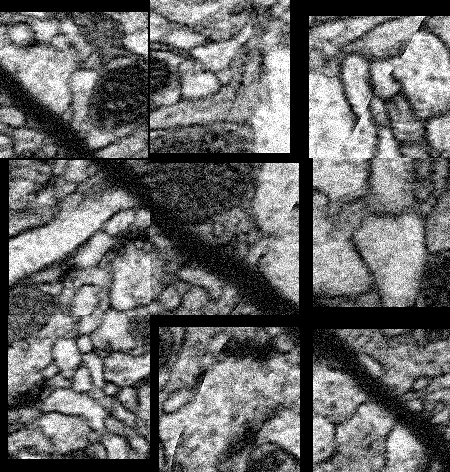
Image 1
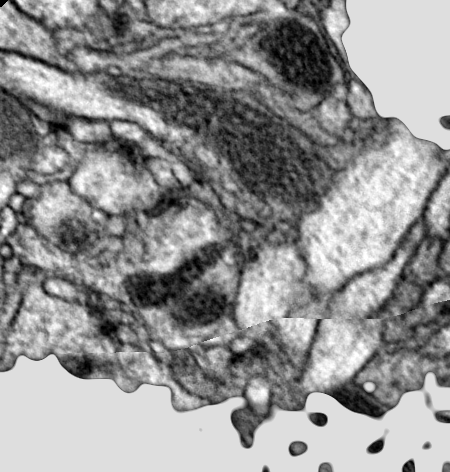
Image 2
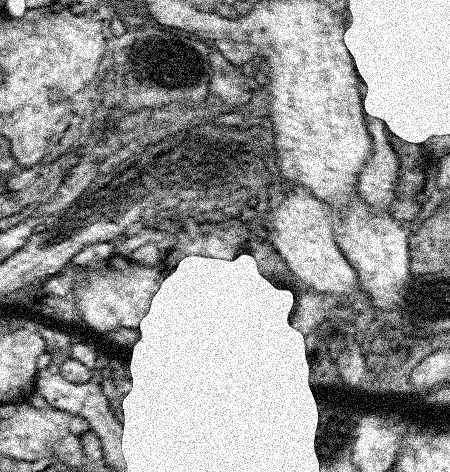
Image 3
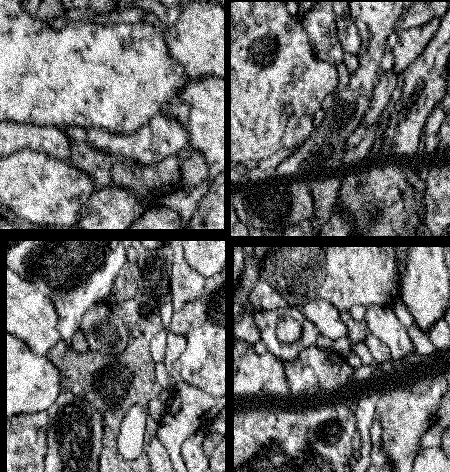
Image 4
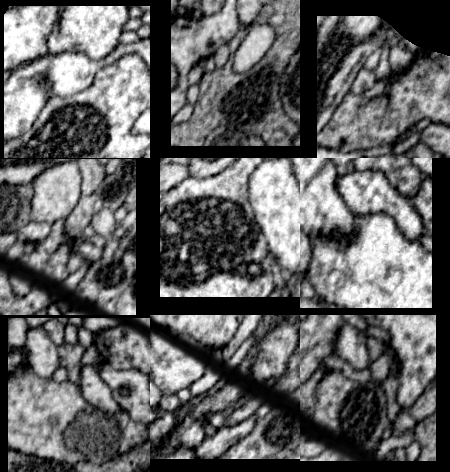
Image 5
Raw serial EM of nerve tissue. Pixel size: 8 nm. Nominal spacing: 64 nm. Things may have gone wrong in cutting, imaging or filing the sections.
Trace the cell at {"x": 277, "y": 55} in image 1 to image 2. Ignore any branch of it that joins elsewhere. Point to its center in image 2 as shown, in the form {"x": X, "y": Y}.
{"x": 357, "y": 226}

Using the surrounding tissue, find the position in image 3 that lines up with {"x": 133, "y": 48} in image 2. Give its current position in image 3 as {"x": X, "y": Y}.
{"x": 37, "y": 200}

